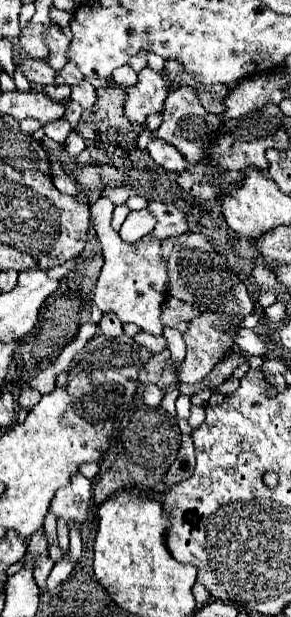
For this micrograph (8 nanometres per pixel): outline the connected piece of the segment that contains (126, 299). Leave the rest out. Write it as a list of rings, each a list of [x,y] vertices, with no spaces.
[[[98,198],[90,206],[90,224],[96,228],[98,238],[102,242],[104,250],[104,268],[100,272],[96,292],[94,292],[94,304],[100,308],[102,314],[114,312],[120,322],[132,322],[140,330],[150,332],[154,336],[162,334],[160,324],[160,306],[166,300],[166,262],[162,260],[160,242],[152,240],[152,236],[144,236],[144,240],[136,244],[126,244],[118,232],[112,230],[110,218],[112,218],[114,204],[108,198]]]

